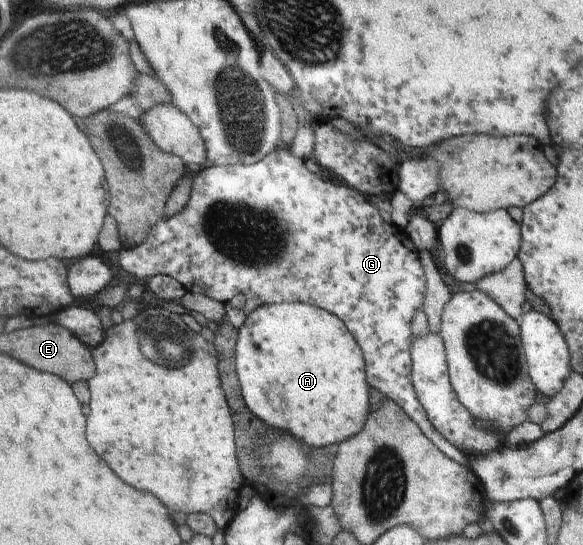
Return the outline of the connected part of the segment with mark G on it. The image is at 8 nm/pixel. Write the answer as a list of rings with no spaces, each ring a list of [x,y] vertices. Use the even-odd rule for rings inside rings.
[[[282,145],[276,151],[271,152],[266,159],[257,162],[255,165],[214,165],[204,167],[199,173],[193,175],[192,187],[188,204],[173,217],[163,219],[158,222],[149,232],[148,238],[139,246],[131,249],[124,248],[119,251],[119,265],[121,268],[134,274],[138,278],[150,278],[154,274],[166,274],[175,278],[188,293],[198,293],[222,304],[228,304],[236,295],[244,295],[248,299],[258,298],[262,306],[276,303],[306,303],[320,307],[332,314],[340,317],[350,332],[355,336],[359,345],[363,348],[365,359],[367,360],[367,381],[375,389],[379,390],[386,398],[399,404],[416,421],[417,425],[423,429],[424,434],[449,457],[456,462],[470,467],[469,456],[456,448],[455,444],[446,440],[431,423],[428,418],[424,405],[419,401],[413,384],[413,358],[411,354],[412,343],[415,339],[412,334],[412,320],[418,310],[422,310],[427,295],[427,276],[420,258],[419,250],[415,247],[412,239],[407,235],[404,228],[396,226],[393,222],[389,223],[382,220],[380,209],[373,204],[372,199],[362,194],[360,191],[348,185],[332,184],[322,180],[318,174],[313,174],[306,168],[306,164],[296,156],[290,147]]]

